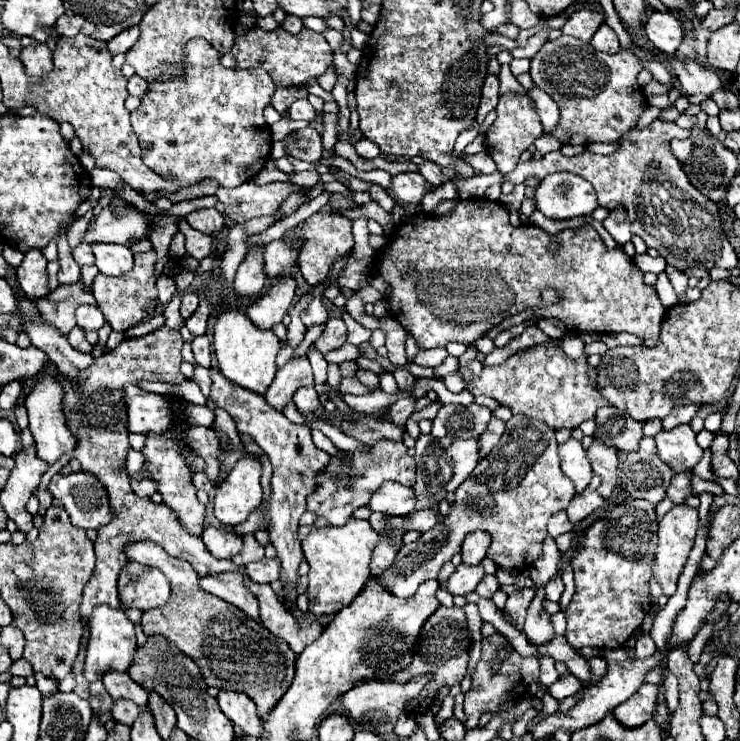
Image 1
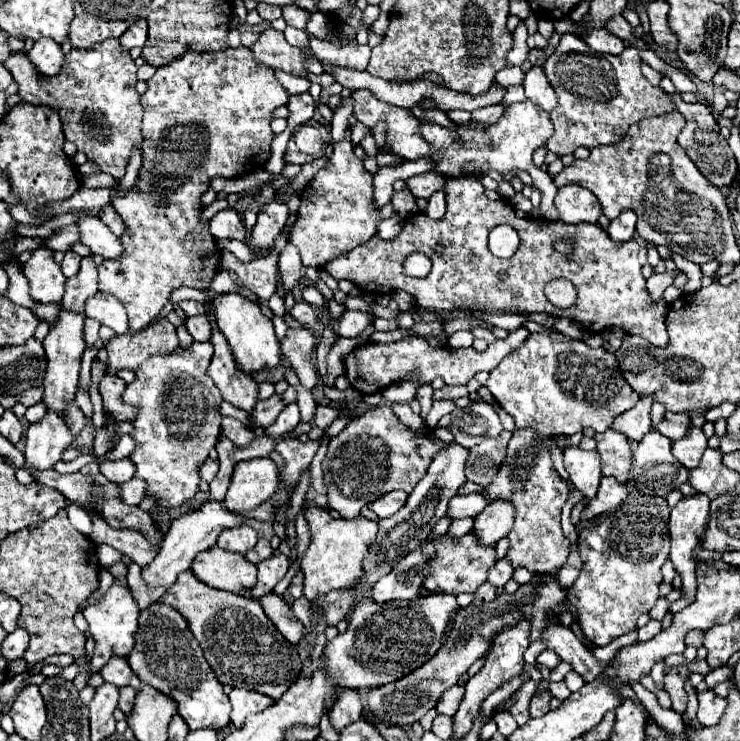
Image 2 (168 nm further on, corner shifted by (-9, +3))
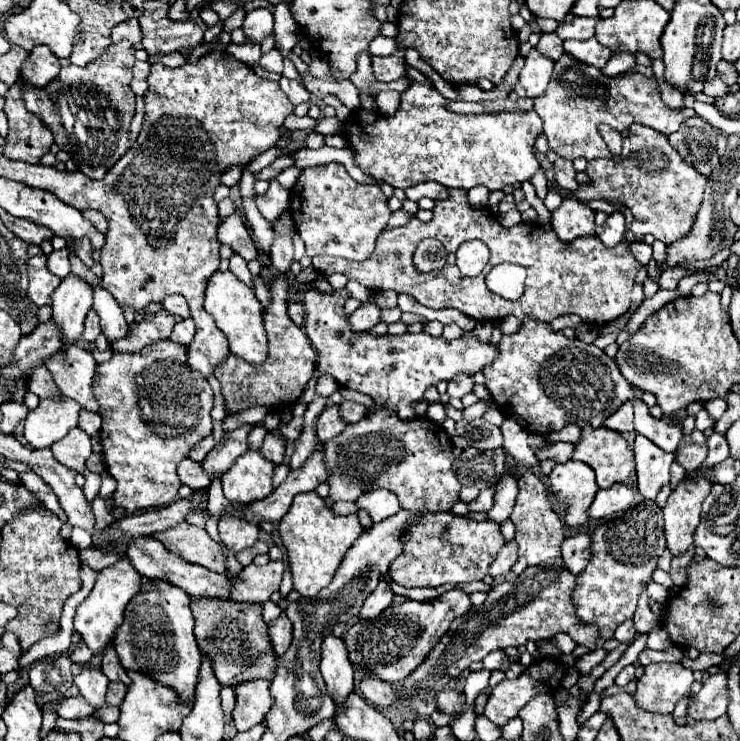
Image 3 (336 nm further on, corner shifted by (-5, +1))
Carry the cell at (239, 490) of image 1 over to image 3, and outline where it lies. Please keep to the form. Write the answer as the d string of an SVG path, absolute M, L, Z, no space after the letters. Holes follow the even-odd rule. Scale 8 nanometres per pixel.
M247 449L235 465L223 475L223 493L229 501L251 503L265 499L271 493L271 477L275 465L259 451Z

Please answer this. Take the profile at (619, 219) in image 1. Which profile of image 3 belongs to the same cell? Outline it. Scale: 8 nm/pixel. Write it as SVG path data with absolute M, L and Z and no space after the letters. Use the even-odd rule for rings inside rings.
M615 211L607 217L607 221L601 225L601 231L599 231L599 239L607 245L607 247L615 247L617 243L623 241L623 235L625 235L625 217L621 211Z

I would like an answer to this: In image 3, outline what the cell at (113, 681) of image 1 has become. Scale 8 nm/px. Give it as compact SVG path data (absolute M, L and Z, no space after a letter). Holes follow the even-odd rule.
M111 645L105 649L101 669L103 669L103 673L107 675L107 679L109 679L109 681L121 681L121 683L125 683L125 685L129 685L129 681L131 681L131 679L127 677L125 669L121 667L119 657L117 657L117 653L115 653L115 649L113 649Z

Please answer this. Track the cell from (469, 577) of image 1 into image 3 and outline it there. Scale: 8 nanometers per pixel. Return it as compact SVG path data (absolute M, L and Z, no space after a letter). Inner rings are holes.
M425 513L417 525L405 529L403 553L389 565L389 575L403 587L441 587L447 583L481 581L503 545L501 529L493 521L477 523L453 513Z

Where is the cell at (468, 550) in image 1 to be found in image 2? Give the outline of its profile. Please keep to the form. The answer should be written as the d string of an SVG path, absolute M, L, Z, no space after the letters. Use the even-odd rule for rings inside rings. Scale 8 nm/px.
M507 501L489 503L475 517L473 535L477 535L477 541L485 543L485 547L493 547L497 545L499 539L507 537L507 533L513 527L513 517L515 517L515 509L511 503Z

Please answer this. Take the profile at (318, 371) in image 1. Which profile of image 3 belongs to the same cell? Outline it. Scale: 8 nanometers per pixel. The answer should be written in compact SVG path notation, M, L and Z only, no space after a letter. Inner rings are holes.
M289 303L289 317L295 321L297 327L303 327L303 321L305 321L303 305L301 303Z

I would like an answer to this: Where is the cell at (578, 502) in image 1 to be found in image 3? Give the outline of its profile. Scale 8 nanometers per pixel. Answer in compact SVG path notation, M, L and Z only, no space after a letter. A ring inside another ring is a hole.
M615 483L609 489L597 491L589 513L591 513L591 519L603 519L619 511L629 511L633 503L635 503L635 491L629 485Z

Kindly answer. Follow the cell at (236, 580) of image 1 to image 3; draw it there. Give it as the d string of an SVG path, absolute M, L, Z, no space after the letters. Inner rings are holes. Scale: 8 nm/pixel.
M181 523L173 529L167 529L165 533L155 533L155 537L171 553L185 557L185 561L207 567L217 573L225 573L225 557L221 553L221 547L207 535L205 529Z

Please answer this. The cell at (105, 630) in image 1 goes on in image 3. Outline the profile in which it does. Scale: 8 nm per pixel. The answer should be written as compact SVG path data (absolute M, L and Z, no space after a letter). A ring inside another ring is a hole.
M129 557L99 571L95 587L91 589L91 593L85 597L85 601L75 611L75 631L83 637L83 641L87 643L87 647L93 653L101 651L103 647L107 647L111 643L115 629L121 625L127 603L133 599L133 595L139 589L141 589L141 575L133 569L133 565L129 565Z

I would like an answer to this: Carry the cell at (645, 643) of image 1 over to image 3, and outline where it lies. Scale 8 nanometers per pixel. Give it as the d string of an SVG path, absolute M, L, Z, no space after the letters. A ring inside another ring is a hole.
M629 619L629 621L623 621L623 623L619 625L619 629L613 633L613 637L615 637L617 641L633 641L633 637L635 637L633 621L631 621L631 619Z

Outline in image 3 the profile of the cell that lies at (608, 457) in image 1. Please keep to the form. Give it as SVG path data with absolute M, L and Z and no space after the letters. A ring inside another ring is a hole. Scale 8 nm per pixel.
M585 427L581 429L581 439L575 443L571 455L575 461L587 463L597 477L597 485L607 489L615 483L629 479L635 469L633 451L621 433L607 427Z

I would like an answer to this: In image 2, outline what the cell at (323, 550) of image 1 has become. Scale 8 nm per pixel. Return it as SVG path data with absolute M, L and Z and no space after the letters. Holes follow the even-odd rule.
M313 503L305 511L305 517L311 527L311 545L301 559L301 569L305 573L303 595L307 599L315 599L333 589L353 589L361 581L361 575L365 575L363 559L369 553L369 543L373 543L377 537L377 523L365 517L351 521L333 519L327 509L321 509Z

